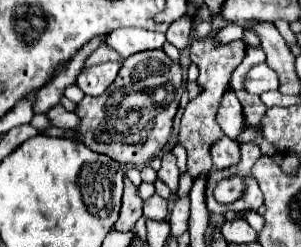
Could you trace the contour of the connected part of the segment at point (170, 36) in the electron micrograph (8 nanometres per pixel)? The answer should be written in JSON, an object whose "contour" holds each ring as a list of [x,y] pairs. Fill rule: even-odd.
{"contour":[[[180,17],[180,19],[176,19],[176,21],[170,25],[170,29],[166,31],[168,43],[172,43],[174,47],[178,47],[178,49],[182,51],[184,47],[188,47],[188,39],[190,39],[192,27],[194,27],[194,21],[190,21],[190,17]]]}

